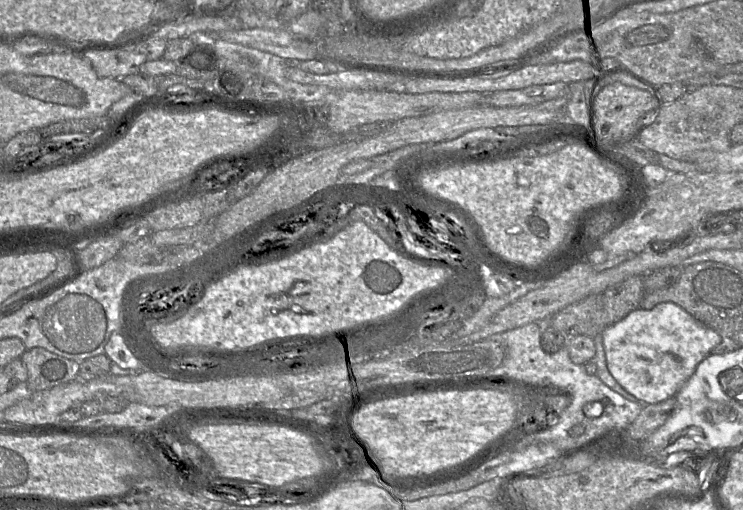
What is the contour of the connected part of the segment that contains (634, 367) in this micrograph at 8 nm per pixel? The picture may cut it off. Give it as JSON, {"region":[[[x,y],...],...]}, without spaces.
{"region":[[[663,302],[651,310],[638,308],[601,333],[608,369],[616,381],[646,406],[675,397],[681,386],[693,375],[698,365],[721,343],[720,335],[702,324],[673,302]]]}

